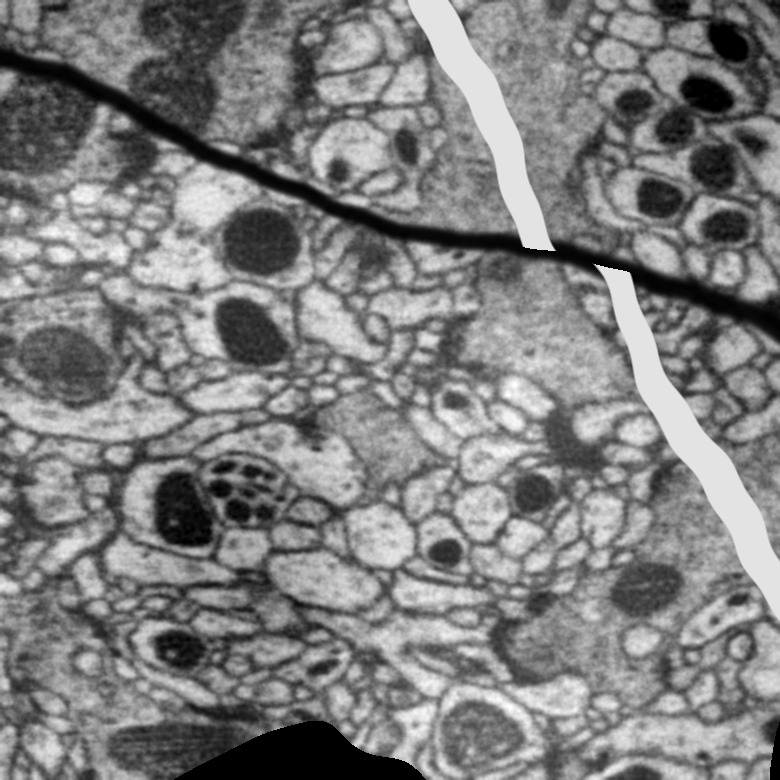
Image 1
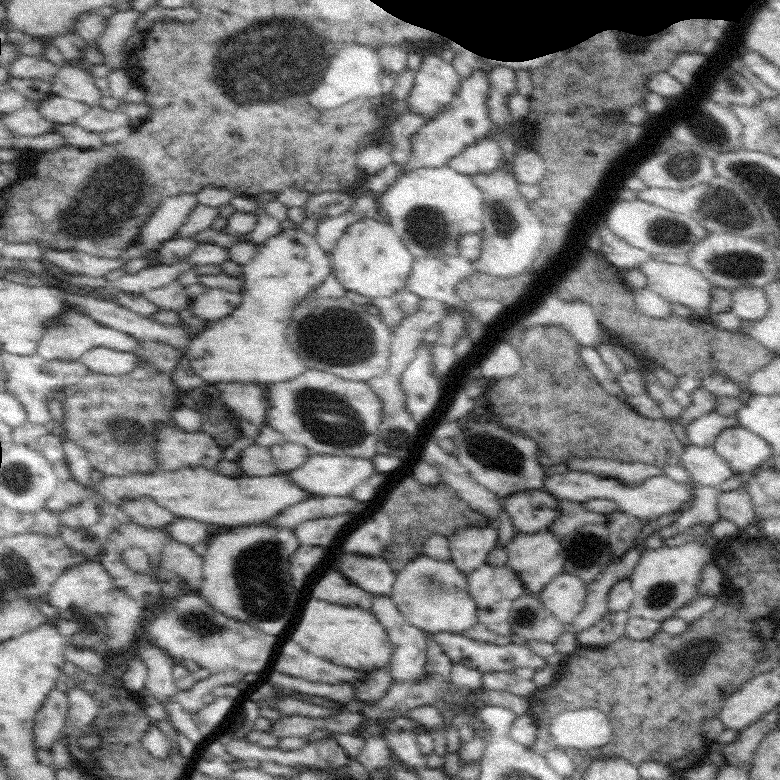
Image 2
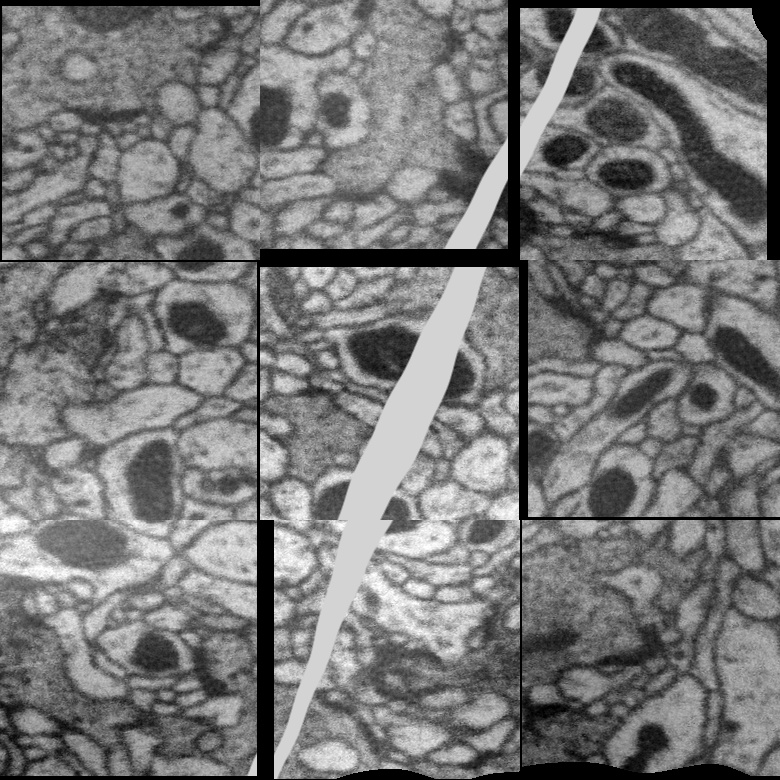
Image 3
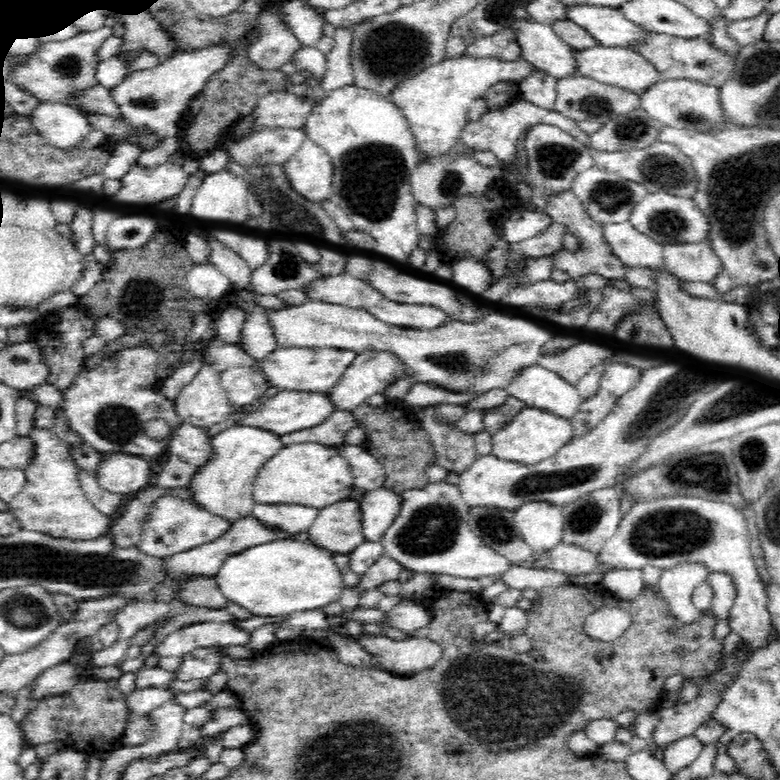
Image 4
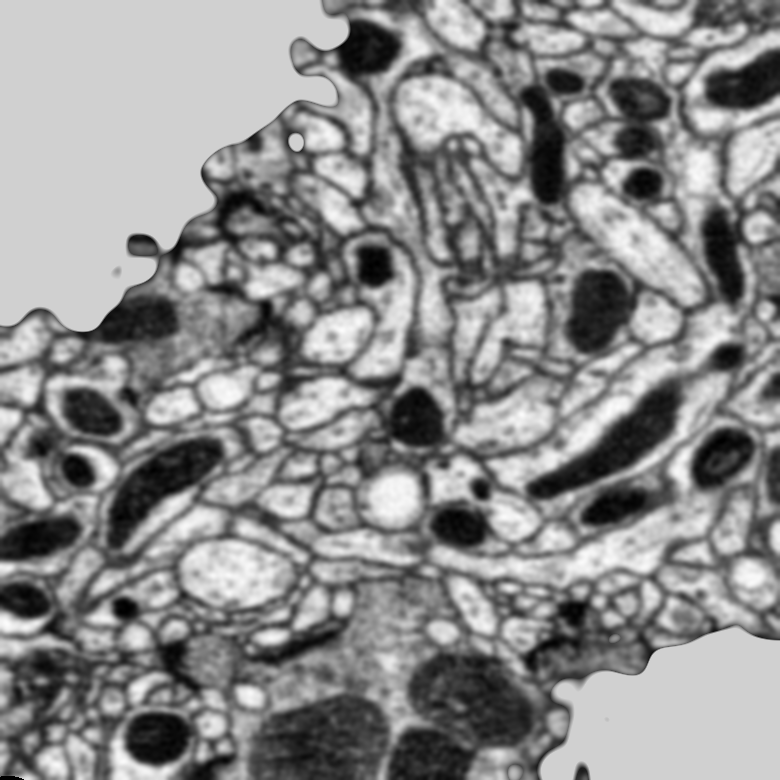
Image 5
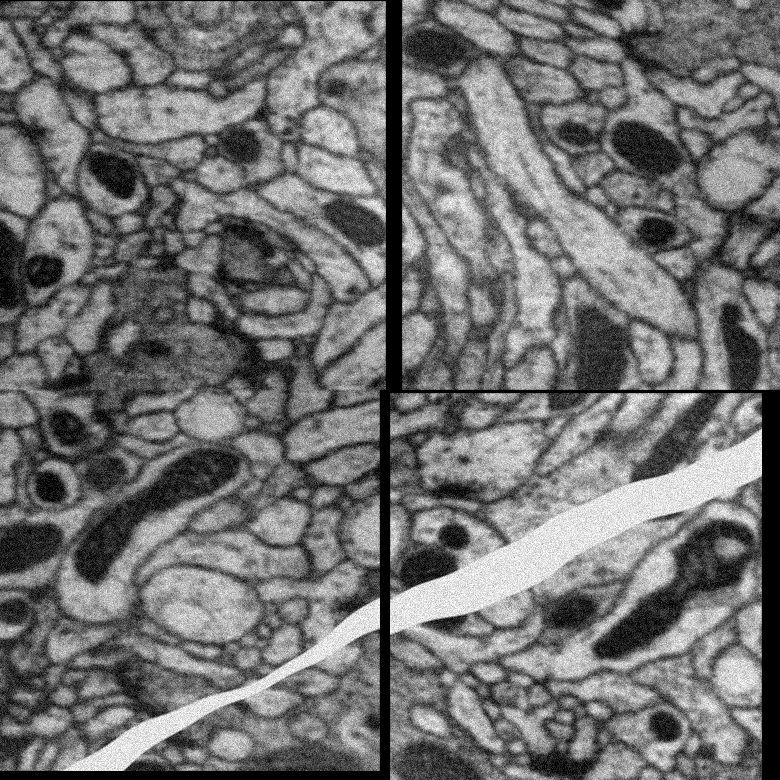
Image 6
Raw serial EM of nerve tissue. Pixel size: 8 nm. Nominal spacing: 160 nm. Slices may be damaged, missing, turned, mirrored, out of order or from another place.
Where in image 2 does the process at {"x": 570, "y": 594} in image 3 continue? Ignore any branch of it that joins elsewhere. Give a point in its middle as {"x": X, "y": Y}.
{"x": 658, "y": 692}

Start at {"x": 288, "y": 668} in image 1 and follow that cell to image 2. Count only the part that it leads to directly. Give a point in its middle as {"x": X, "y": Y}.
{"x": 436, "y": 686}

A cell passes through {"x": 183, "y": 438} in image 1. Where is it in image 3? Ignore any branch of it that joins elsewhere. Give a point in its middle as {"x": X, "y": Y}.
{"x": 212, "y": 408}

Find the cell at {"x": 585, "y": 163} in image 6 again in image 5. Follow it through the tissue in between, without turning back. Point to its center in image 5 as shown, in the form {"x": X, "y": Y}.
{"x": 578, "y": 115}

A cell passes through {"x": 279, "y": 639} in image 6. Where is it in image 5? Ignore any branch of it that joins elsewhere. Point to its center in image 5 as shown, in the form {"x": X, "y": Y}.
{"x": 317, "y": 609}

